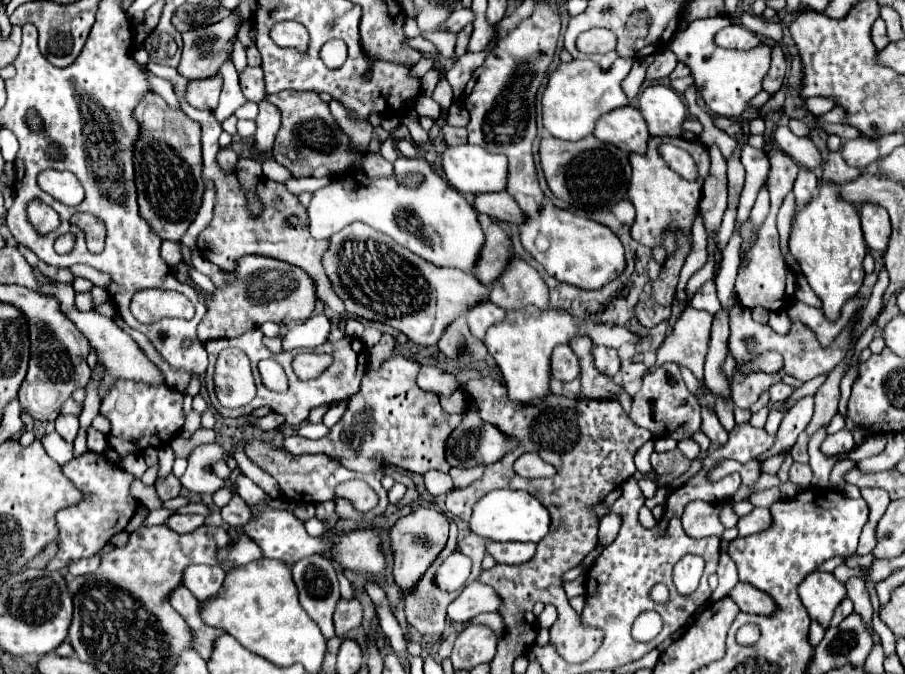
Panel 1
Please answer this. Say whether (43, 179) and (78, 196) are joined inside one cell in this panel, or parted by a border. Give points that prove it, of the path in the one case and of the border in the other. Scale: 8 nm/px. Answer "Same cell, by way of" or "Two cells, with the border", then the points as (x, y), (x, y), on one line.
Same cell, by way of (61, 190)

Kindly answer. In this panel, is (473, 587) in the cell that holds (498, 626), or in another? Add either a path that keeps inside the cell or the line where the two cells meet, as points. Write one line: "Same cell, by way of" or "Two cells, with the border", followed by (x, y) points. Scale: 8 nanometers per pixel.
Two cells, with the border (462, 625), (468, 623), (471, 619), (475, 618), (478, 615), (482, 615), (483, 613), (491, 613), (498, 611)

